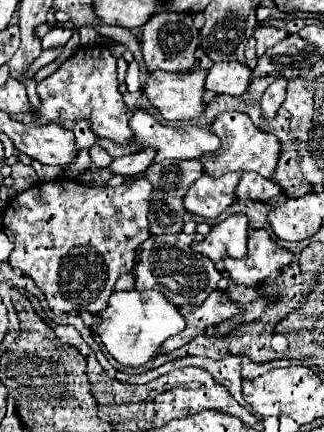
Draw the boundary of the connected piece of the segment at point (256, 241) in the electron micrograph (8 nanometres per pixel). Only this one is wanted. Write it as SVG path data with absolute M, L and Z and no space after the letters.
M251 229L247 239L247 255L243 259L223 257L225 273L233 283L257 287L271 273L287 267L293 261L289 249L279 247L265 229Z

